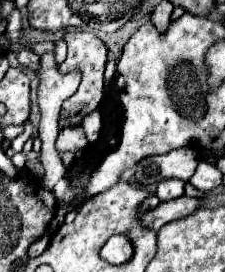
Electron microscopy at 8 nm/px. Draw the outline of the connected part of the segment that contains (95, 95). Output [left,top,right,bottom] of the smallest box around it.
[57,31,107,127]

